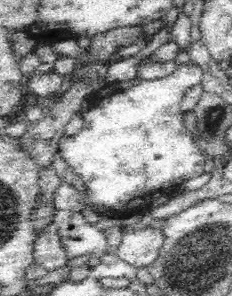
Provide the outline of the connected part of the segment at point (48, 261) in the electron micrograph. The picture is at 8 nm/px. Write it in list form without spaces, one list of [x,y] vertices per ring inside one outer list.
[[[51,223],[46,229],[39,232],[39,235],[33,263],[41,264],[47,271],[65,267],[68,257],[61,244],[61,237],[57,234],[57,227]]]

